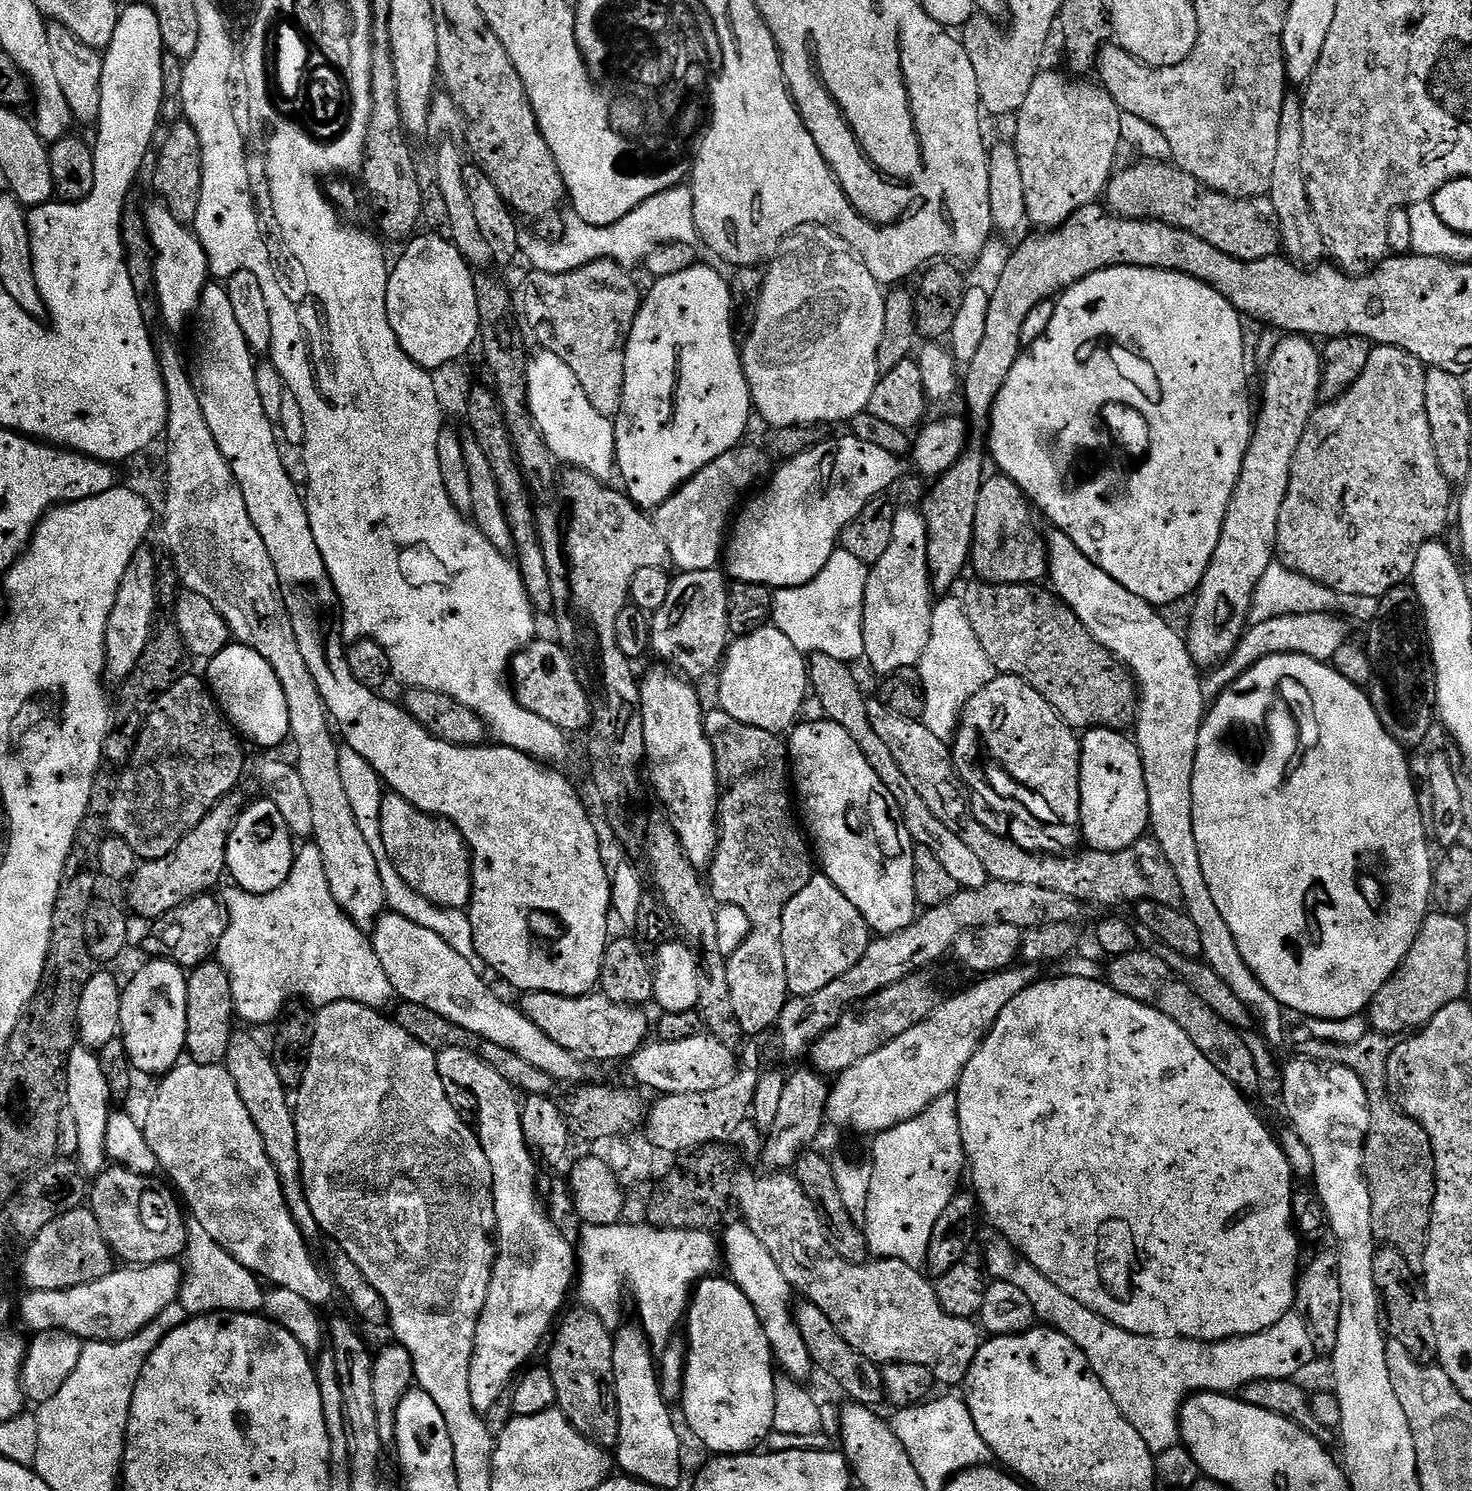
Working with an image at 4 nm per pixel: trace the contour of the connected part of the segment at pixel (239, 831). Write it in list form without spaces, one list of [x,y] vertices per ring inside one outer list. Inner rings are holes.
[[[259,798],[247,805],[241,811],[240,817],[234,822],[234,830],[228,839],[226,846],[226,862],[228,863],[226,872],[230,877],[231,883],[237,888],[246,890],[250,894],[270,894],[274,890],[278,890],[283,883],[287,882],[294,871],[294,837],[292,832],[286,826],[286,818],[282,818],[278,806],[274,806],[274,802],[270,802],[266,798]]]

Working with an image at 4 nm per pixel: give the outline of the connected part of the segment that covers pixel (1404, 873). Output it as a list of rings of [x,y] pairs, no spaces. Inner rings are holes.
[[[1278,654],[1262,658],[1253,668],[1246,670],[1246,674],[1239,676],[1207,709],[1204,724],[1200,727],[1198,734],[1198,754],[1194,762],[1192,793],[1194,794],[1194,838],[1198,842],[1198,855],[1202,857],[1202,874],[1206,877],[1206,886],[1210,886],[1210,894],[1214,897],[1214,903],[1218,906],[1218,911],[1222,913],[1222,918],[1226,918],[1226,926],[1230,926],[1230,934],[1234,934],[1234,942],[1238,942],[1238,950],[1242,954],[1242,958],[1246,958],[1246,966],[1250,966],[1250,970],[1254,970],[1258,982],[1262,982],[1262,986],[1266,986],[1266,990],[1270,990],[1270,994],[1274,994],[1280,1007],[1289,1013],[1301,1012],[1302,1015],[1313,1016],[1316,1020],[1348,1020],[1351,1016],[1358,1015],[1359,1012],[1360,1015],[1367,1013],[1368,1005],[1372,1003],[1378,990],[1382,990],[1382,986],[1386,986],[1389,978],[1396,975],[1400,963],[1404,961],[1406,954],[1410,954],[1410,946],[1414,946],[1420,933],[1420,927],[1424,924],[1424,919],[1430,915],[1432,873],[1434,871],[1434,856],[1428,853],[1430,832],[1420,813],[1416,785],[1413,784],[1412,775],[1408,769],[1408,756],[1405,749],[1400,747],[1400,743],[1388,733],[1386,726],[1382,726],[1376,708],[1372,704],[1371,695],[1357,684],[1346,682],[1346,678],[1342,678],[1342,674],[1338,674],[1331,663],[1298,654]]]

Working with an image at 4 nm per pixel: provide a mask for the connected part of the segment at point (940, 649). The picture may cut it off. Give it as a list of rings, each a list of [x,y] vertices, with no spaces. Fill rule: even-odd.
[[[948,594],[935,601],[932,637],[922,654],[918,671],[926,690],[924,725],[934,730],[938,738],[951,741],[961,725],[960,715],[970,698],[974,698],[974,694],[978,694],[978,690],[985,688],[998,674],[986,650],[982,650],[982,642],[978,642],[974,626],[970,626],[970,618],[966,618],[964,601],[959,595]]]

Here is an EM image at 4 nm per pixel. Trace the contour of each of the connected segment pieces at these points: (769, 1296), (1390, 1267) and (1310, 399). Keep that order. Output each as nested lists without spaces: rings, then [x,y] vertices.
[[[737,1222],[730,1225],[724,1236],[722,1235],[722,1256],[729,1277],[735,1282],[740,1290],[749,1298],[750,1304],[754,1306],[758,1320],[763,1324],[766,1338],[771,1344],[773,1359],[781,1368],[781,1371],[793,1379],[804,1380],[814,1370],[812,1359],[802,1336],[798,1333],[794,1310],[792,1307],[792,1296],[794,1290],[786,1282],[782,1270],[771,1258],[766,1246],[755,1237],[747,1224]]]
[[[1377,1247],[1374,1258],[1374,1278],[1382,1297],[1382,1308],[1386,1313],[1386,1328],[1391,1339],[1400,1340],[1402,1346],[1416,1360],[1432,1362],[1437,1359],[1436,1335],[1430,1310],[1428,1291],[1417,1269],[1397,1248]]]
[[[1288,334],[1276,340],[1276,349],[1266,357],[1264,397],[1260,404],[1258,400],[1252,441],[1228,503],[1218,546],[1194,593],[1196,605],[1192,608],[1186,643],[1197,669],[1215,668],[1236,649],[1249,627],[1248,615],[1256,599],[1258,582],[1262,582],[1262,574],[1266,574],[1274,562],[1278,516],[1282,514],[1282,502],[1286,502],[1294,454],[1310,418],[1321,403],[1324,362],[1321,349],[1312,344],[1315,343],[1307,336]]]

